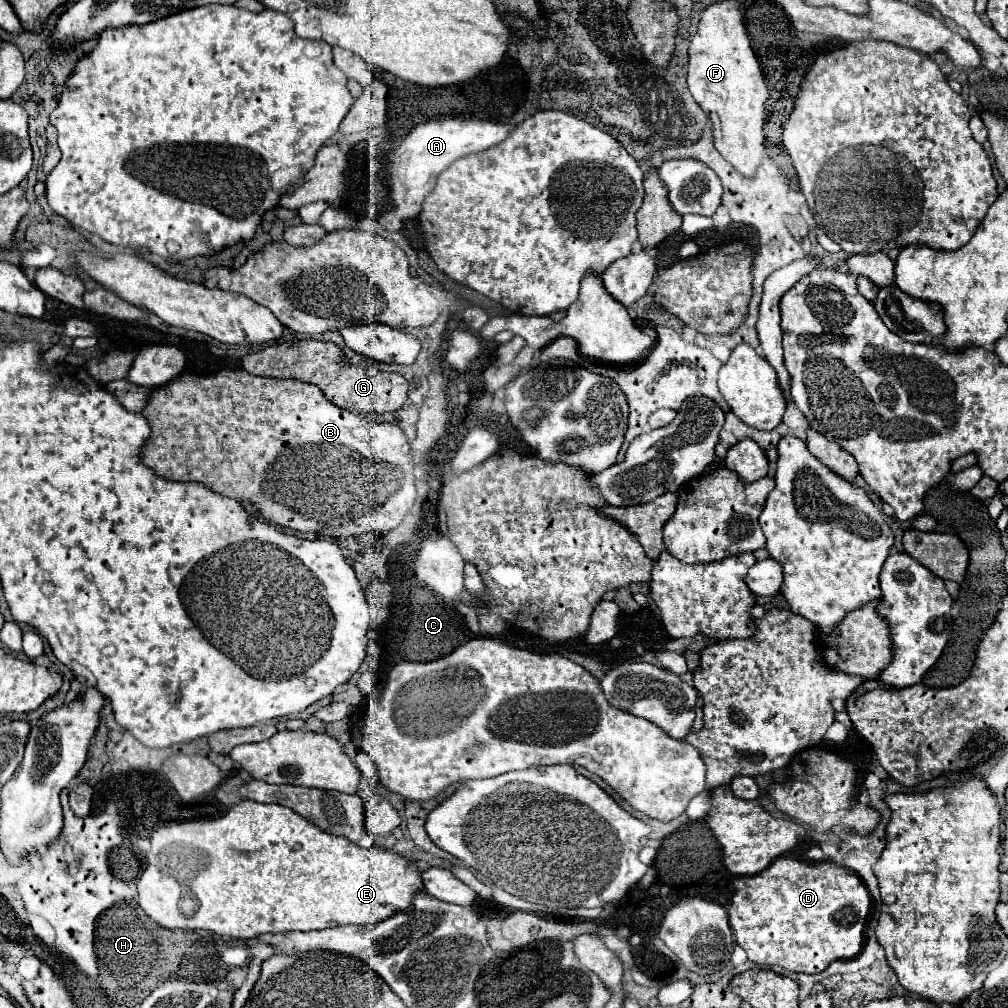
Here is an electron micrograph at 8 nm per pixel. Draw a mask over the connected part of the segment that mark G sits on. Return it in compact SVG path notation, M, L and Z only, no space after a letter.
M307 339L307 341L271 345L261 351L247 353L241 359L241 367L247 373L259 375L259 377L297 379L297 381L317 385L333 405L345 411L361 413L361 415L371 415L371 413L383 415L383 413L397 411L407 401L407 391L409 391L409 383L403 375L379 371L377 367L351 365L345 359L343 351L335 343L329 343L329 341Z

